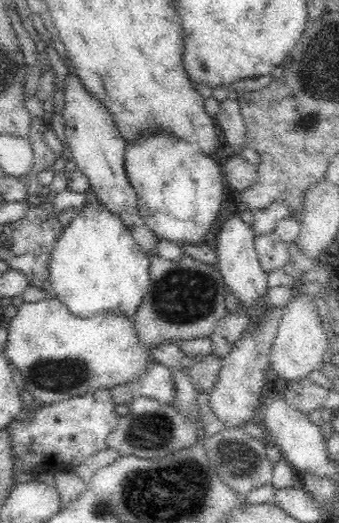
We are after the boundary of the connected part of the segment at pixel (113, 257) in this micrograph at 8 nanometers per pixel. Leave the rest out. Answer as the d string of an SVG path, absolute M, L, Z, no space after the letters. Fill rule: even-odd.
M85 204L74 222L63 229L54 245L49 264L52 296L56 297L72 315L88 318L102 313L118 313L134 322L139 306L149 288L149 260L147 253L132 238L127 226L103 206Z

